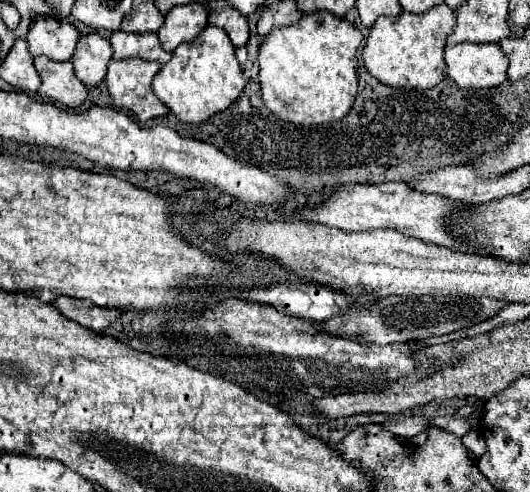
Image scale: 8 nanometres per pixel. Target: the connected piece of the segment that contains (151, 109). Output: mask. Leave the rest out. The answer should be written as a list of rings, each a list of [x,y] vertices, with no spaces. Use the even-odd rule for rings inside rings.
[[[130,57],[130,59],[122,59],[122,61],[112,59],[108,63],[106,85],[114,99],[114,105],[122,107],[122,109],[130,109],[140,121],[148,121],[148,119],[166,115],[170,109],[152,91],[152,79],[158,71],[160,71],[160,63],[156,63],[156,61],[144,61],[138,57]]]

